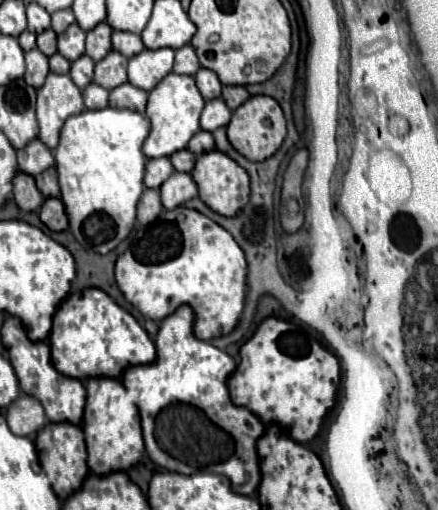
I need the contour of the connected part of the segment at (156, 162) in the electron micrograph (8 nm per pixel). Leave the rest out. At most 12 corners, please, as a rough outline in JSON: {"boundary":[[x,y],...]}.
{"boundary":[[148,158],[144,186],[158,190],[174,172],[168,158]]}

